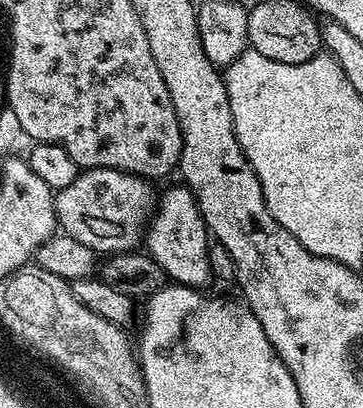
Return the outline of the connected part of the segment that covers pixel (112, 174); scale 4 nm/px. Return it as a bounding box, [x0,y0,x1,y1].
[54,167,148,254]

